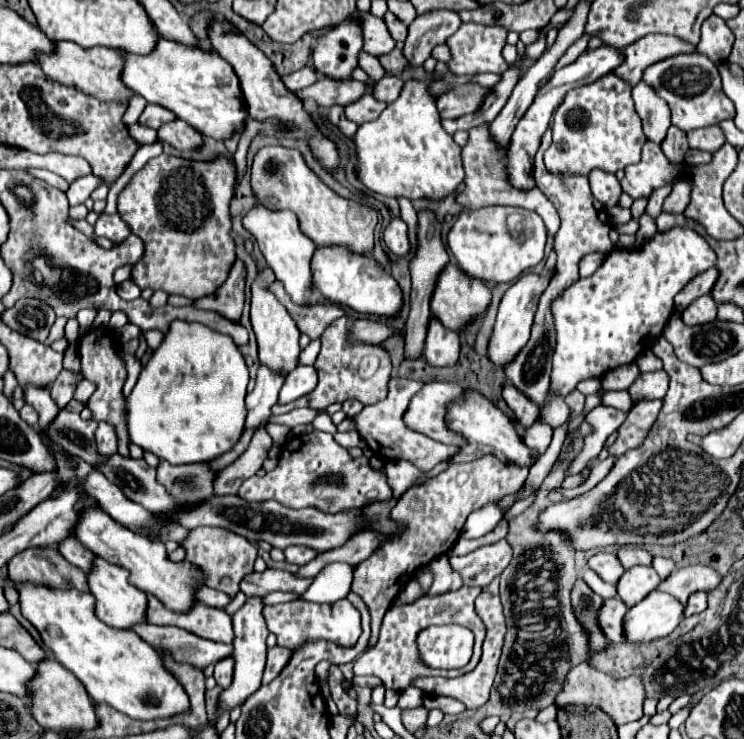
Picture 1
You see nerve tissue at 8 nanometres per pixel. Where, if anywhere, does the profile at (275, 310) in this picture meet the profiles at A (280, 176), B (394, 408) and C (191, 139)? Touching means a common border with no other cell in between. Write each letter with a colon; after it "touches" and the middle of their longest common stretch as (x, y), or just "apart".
A: apart
B: apart
C: apart

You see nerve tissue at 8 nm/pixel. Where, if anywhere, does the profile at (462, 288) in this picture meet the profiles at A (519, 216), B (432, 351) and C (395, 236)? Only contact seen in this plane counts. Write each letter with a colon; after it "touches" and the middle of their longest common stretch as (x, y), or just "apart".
A: touches (468, 275)
B: touches (445, 326)
C: apart

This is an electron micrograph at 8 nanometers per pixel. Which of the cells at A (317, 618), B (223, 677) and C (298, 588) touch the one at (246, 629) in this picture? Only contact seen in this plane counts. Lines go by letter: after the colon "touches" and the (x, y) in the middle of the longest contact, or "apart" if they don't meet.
A: touches (264, 622)
B: touches (233, 672)
C: touches (255, 596)

